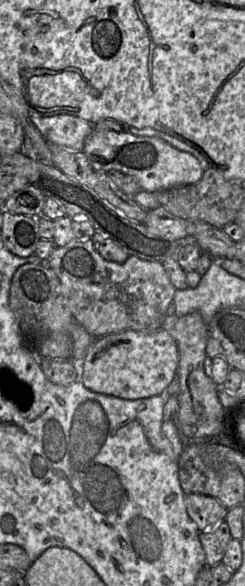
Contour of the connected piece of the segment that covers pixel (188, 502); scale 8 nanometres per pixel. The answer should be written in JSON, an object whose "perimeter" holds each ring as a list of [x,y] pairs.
{"perimeter":[[[186,494],[185,506],[200,532],[215,528],[228,513],[228,509],[215,498],[199,494]]]}

